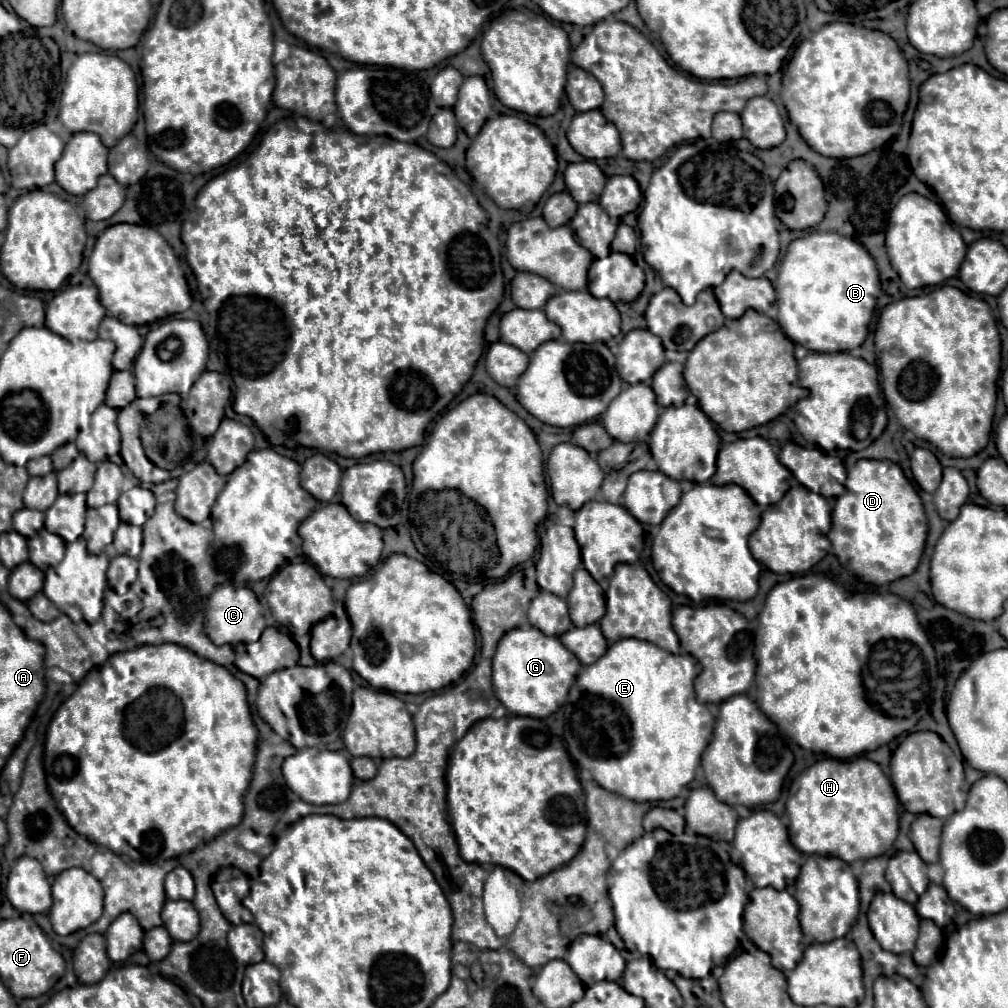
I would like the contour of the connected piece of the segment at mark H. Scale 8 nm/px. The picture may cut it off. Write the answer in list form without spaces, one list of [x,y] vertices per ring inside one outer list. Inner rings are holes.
[[[856,757],[856,759],[822,759],[802,771],[794,780],[786,801],[789,818],[789,838],[801,853],[806,855],[834,855],[846,863],[858,859],[872,859],[886,853],[898,837],[898,799],[890,779],[884,775],[878,763]]]

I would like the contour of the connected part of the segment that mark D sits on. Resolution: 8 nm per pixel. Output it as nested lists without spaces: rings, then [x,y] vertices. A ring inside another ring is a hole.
[[[860,459],[848,471],[846,493],[836,499],[832,511],[828,541],[852,575],[874,587],[912,575],[922,557],[926,535],[922,501],[896,463]]]

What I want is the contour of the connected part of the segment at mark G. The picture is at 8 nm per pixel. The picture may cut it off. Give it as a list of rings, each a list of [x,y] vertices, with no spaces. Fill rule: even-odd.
[[[536,627],[508,631],[492,659],[492,685],[500,703],[512,715],[544,719],[556,713],[568,699],[568,689],[576,679],[580,661],[558,637],[548,637]]]

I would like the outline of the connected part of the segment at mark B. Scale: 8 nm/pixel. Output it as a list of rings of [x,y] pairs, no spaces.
[[[810,233],[794,239],[780,263],[776,297],[778,297],[778,325],[786,337],[810,351],[852,351],[864,343],[868,323],[874,315],[876,299],[880,295],[878,269],[870,253],[854,239],[838,233]]]

